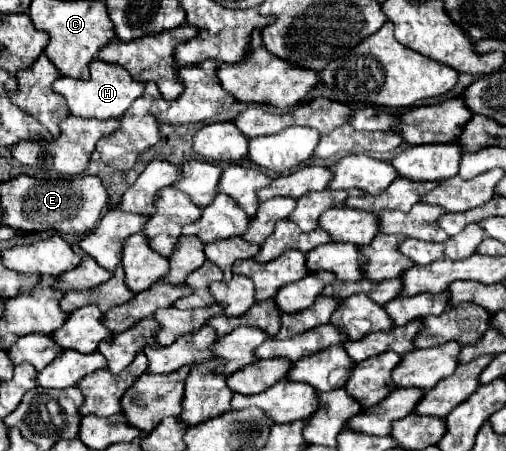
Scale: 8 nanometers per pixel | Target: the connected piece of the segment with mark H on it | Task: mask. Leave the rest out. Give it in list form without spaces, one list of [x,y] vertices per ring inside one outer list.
[[[92,60],[90,74],[92,76],[88,80],[76,80],[76,78],[62,76],[54,82],[54,90],[68,100],[68,108],[74,116],[102,118],[102,120],[122,118],[126,110],[132,106],[132,102],[144,92],[144,84],[132,80],[132,76],[116,64],[106,64],[104,60]]]

